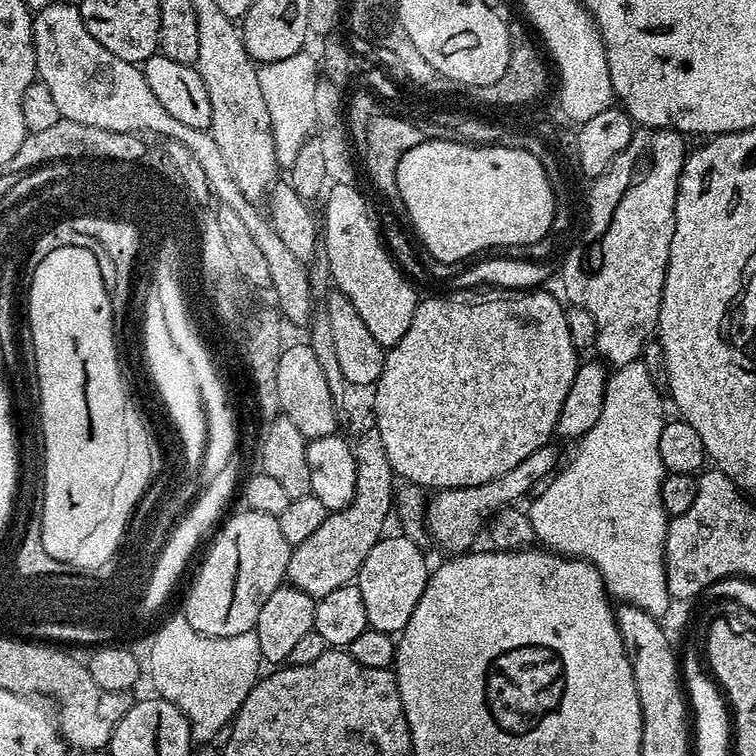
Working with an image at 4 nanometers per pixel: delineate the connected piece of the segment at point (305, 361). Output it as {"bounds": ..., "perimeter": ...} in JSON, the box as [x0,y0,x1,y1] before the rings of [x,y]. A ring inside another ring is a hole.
{"bounds":[278,342,338,440],"perimeter":[[[308,342],[292,344],[284,351],[282,358],[278,358],[278,402],[282,415],[294,422],[298,434],[302,434],[305,440],[337,435],[338,407],[331,400],[325,375]]]}

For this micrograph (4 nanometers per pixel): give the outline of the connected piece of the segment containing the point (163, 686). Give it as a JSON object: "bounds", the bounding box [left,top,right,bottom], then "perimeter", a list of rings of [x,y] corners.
{"bounds":[146,614,262,742],"perimeter":[[[176,614],[153,634],[152,641],[148,644],[146,676],[152,679],[152,684],[156,687],[155,695],[159,699],[169,700],[174,706],[178,706],[178,710],[182,710],[192,727],[193,741],[200,742],[214,739],[236,719],[236,711],[240,709],[256,681],[261,679],[260,664],[262,665],[262,657],[255,631],[233,636],[207,636],[194,630],[194,626],[190,626],[190,622],[182,614]]]}

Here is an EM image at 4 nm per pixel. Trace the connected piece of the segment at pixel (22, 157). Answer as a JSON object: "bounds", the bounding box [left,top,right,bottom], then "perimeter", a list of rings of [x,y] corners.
{"bounds":[7,119,145,174],"perimeter":[[[61,119],[54,122],[54,126],[49,126],[47,130],[28,132],[22,146],[18,146],[18,154],[14,154],[14,158],[10,158],[7,171],[24,174],[43,165],[61,162],[65,157],[80,156],[81,153],[133,158],[145,143],[145,137],[135,132],[115,132],[114,130],[99,129],[97,126],[88,126]]]}

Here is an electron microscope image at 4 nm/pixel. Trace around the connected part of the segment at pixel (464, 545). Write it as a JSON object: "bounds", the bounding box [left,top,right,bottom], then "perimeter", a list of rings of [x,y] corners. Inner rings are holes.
{"bounds":[426,442,556,554],"perimeter":[[[549,442],[543,444],[534,454],[529,454],[527,458],[522,458],[518,466],[506,470],[506,474],[498,474],[485,484],[478,486],[466,486],[465,488],[445,488],[437,491],[436,496],[427,501],[426,504],[426,530],[433,536],[442,547],[448,551],[448,554],[464,554],[473,547],[476,535],[480,532],[480,527],[484,524],[486,516],[491,517],[499,513],[501,508],[507,508],[523,501],[530,486],[539,478],[556,472],[556,448],[555,443]]]}

